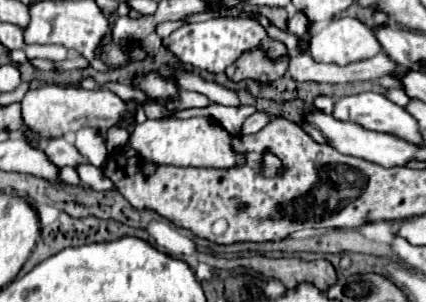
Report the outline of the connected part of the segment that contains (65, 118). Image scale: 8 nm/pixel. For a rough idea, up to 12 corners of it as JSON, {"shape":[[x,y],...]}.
{"shape":[[43,86],[21,102],[25,140],[41,148],[83,126],[135,114],[111,90]]}

